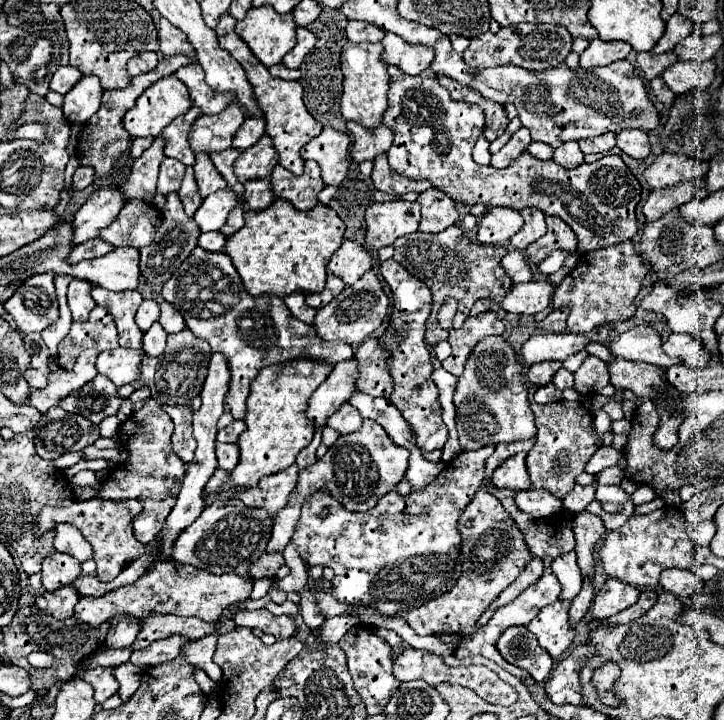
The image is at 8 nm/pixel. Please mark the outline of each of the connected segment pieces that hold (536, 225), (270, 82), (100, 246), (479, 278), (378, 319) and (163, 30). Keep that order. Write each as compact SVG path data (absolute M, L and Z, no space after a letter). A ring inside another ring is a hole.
M521 209L519 213L525 219L525 225L521 227L521 231L517 231L515 237L509 239L509 243L515 249L523 251L529 243L539 239L547 231L547 225L545 225L545 215L539 209Z
M227 13L221 15L219 19L219 25L215 27L215 33L217 33L217 39L219 39L219 45L229 51L237 61L239 65L245 69L247 77L249 77L249 83L253 85L253 93L255 93L255 99L265 115L265 133L273 139L273 147L279 155L279 163L289 169L291 173L295 175L301 175L303 173L303 159L299 155L299 149L309 143L313 137L317 137L321 133L321 125L307 113L305 105L303 105L303 87L297 83L297 81L283 81L283 79L277 79L277 77L271 77L267 67L259 63L259 59L255 59L255 55L251 53L251 49L247 47L247 43L243 39L239 39L239 35L235 33L235 19Z
M91 239L87 243L81 243L77 245L69 257L67 257L67 263L79 263L83 259L95 259L95 257L103 257L107 255L109 251L113 251L115 247L111 247L109 243L105 243L103 239Z
M455 225L447 227L445 231L435 233L435 235L421 233L421 231L403 235L393 243L393 249L395 249L393 259L397 263L401 263L411 275L421 279L431 289L433 309L427 319L429 335L425 335L425 341L429 345L435 345L437 341L447 339L447 329L443 329L437 323L437 313L447 297L453 297L459 301L459 309L453 317L453 327L459 329L475 301L493 299L495 303L501 303L503 297L507 295L507 291L511 289L511 279L499 265L501 257L507 253L507 249L503 245L477 245ZM489 269L493 269L493 273Z
M367 271L353 287L345 287L329 305L317 311L313 327L315 333L325 341L343 341L349 345L359 345L363 339L367 339L379 325L383 323L383 317L389 309L389 299L383 293L383 287L373 271Z
M163 17L159 21L159 49L165 57L187 55L191 61L195 61L195 51L193 51L191 43L187 41L185 33L181 29L177 29L175 25L171 25Z

